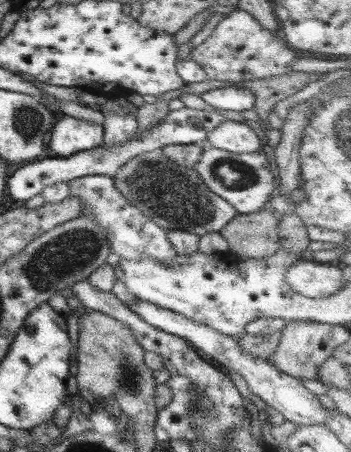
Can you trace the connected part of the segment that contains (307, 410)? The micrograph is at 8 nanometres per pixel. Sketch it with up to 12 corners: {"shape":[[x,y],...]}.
{"shape":[[138,299],[142,322],[187,341],[296,425],[328,410],[299,379],[221,335]]}

